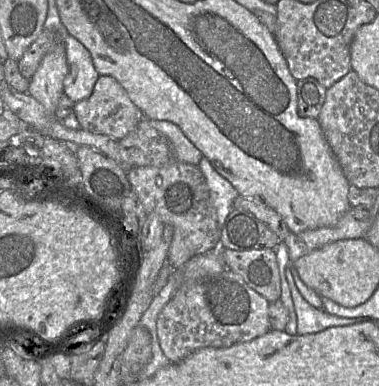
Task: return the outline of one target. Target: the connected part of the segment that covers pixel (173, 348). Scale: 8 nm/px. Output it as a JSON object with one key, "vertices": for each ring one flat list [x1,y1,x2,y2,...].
{"vertices":[[229,269,198,280,188,280,176,290,158,316,157,334,162,351,171,363,178,363,201,348,228,348,237,343,251,341,271,330,269,304,239,275]]}

